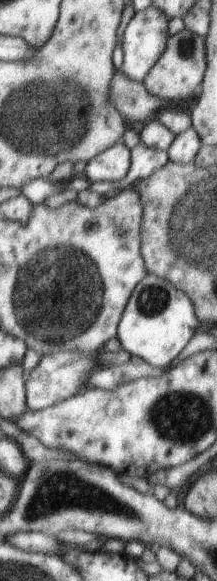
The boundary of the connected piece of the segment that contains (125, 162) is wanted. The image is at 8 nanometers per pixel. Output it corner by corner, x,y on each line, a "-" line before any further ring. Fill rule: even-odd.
124,141
115,143
108,150
102,151
97,158
87,161
83,177
91,182
119,182
126,177
131,162
131,150

